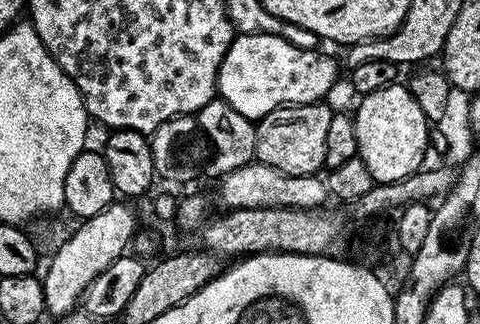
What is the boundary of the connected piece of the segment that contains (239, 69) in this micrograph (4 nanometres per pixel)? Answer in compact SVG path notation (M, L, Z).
M236 33L219 69L218 97L237 108L241 116L258 120L279 106L300 106L324 101L335 86L339 70L327 54L289 44L276 34Z

